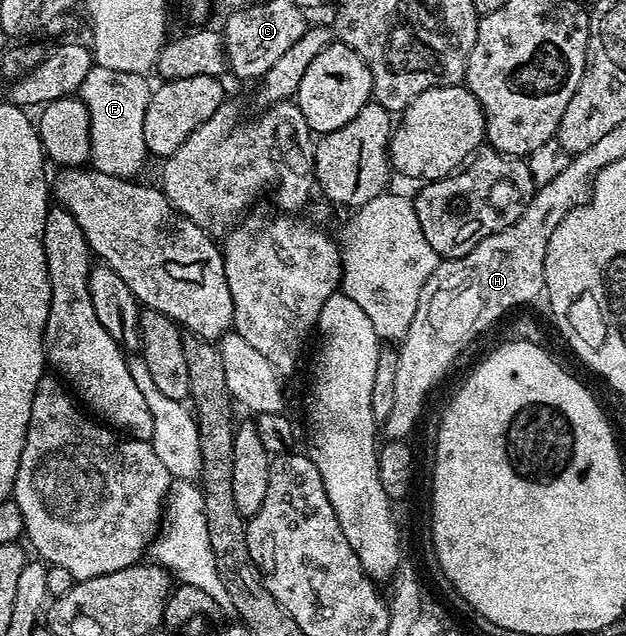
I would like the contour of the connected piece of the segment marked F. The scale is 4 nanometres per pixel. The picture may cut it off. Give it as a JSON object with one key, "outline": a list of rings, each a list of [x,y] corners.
{"outline":[[[94,65],[84,78],[78,94],[89,112],[90,159],[98,172],[113,177],[133,179],[148,160],[149,152],[144,142],[144,115],[153,92],[145,75],[110,70]]]}

